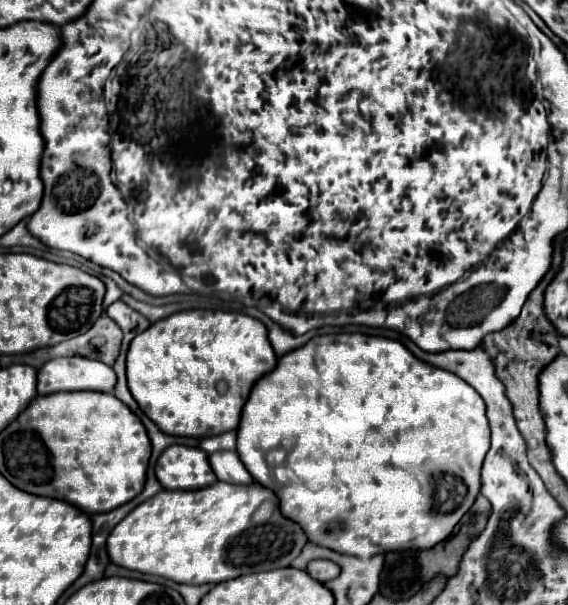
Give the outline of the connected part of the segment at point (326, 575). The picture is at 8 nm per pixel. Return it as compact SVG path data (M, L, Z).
M316 559L316 561L310 561L308 567L306 567L308 575L312 579L316 579L318 583L326 583L330 579L336 579L340 575L340 567L336 567L336 563L332 561L326 561L326 559Z

